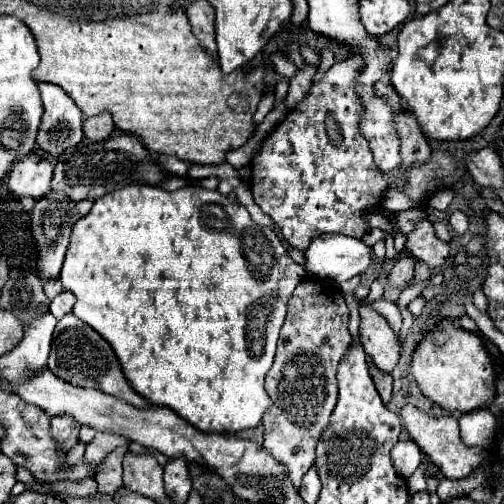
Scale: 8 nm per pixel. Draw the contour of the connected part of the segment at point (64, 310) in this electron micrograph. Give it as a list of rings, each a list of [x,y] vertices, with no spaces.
[[[63,291],[63,293],[59,293],[59,295],[51,301],[49,307],[51,307],[53,317],[55,317],[55,319],[61,319],[63,315],[67,315],[67,313],[73,309],[73,305],[75,305],[75,295]]]

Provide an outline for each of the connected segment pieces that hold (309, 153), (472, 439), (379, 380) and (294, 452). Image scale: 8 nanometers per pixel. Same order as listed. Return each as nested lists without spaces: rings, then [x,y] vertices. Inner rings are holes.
[[[361,55],[335,59],[323,79],[311,85],[309,93],[263,141],[261,153],[251,161],[251,191],[255,203],[273,219],[283,239],[299,251],[305,251],[309,241],[313,241],[317,235],[327,233],[343,233],[361,239],[369,231],[367,217],[379,211],[383,193],[391,187],[391,183],[405,181],[415,165],[431,159],[431,147],[415,117],[401,105],[401,99],[389,81],[391,71],[387,71],[381,77],[381,83],[377,83],[377,95],[381,95],[381,99],[385,99],[393,111],[401,107],[401,115],[397,115],[401,167],[397,167],[397,171],[381,171],[373,163],[369,141],[357,129],[363,115],[361,99],[357,99],[357,79],[363,67],[365,59]],[[327,113],[333,113],[333,117],[339,121],[343,133],[343,143],[339,147],[325,145],[323,121]]]
[[[489,407],[473,409],[459,419],[461,439],[469,447],[483,447],[487,449],[495,439],[495,423],[497,417],[491,413]]]
[[[367,359],[367,365],[369,365],[369,373],[373,377],[373,383],[375,383],[375,387],[377,387],[379,395],[381,395],[383,403],[389,403],[389,399],[391,399],[391,385],[393,385],[391,375],[385,373],[385,371],[381,371],[371,359]]]
[[[303,281],[293,291],[293,297],[289,301],[287,319],[281,327],[281,335],[277,341],[277,355],[273,361],[273,367],[269,369],[265,377],[265,389],[273,401],[269,411],[263,417],[265,425],[265,443],[263,447],[273,455],[273,459],[279,459],[281,465],[287,467],[289,481],[297,485],[297,491],[301,491],[301,477],[307,473],[307,469],[315,463],[315,447],[321,439],[323,429],[329,425],[331,411],[337,403],[337,365],[341,357],[345,355],[347,347],[351,345],[351,333],[347,329],[349,325],[349,307],[335,283],[325,281]]]

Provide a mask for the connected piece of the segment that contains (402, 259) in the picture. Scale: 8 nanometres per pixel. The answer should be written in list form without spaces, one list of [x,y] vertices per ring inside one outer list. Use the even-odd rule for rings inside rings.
[[[403,249],[393,265],[393,269],[389,271],[389,283],[393,287],[407,287],[407,283],[413,279],[413,271],[415,271],[415,257],[409,255],[409,249]]]

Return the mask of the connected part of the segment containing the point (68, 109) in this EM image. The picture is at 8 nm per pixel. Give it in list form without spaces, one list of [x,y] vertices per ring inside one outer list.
[[[39,83],[39,91],[45,113],[37,135],[37,147],[47,159],[55,161],[65,149],[81,143],[83,113],[59,85]]]

